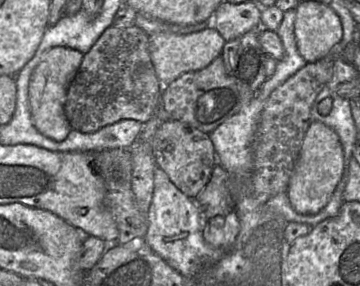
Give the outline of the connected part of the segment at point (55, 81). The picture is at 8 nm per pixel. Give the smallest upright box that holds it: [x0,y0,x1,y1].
[29,47,84,141]

